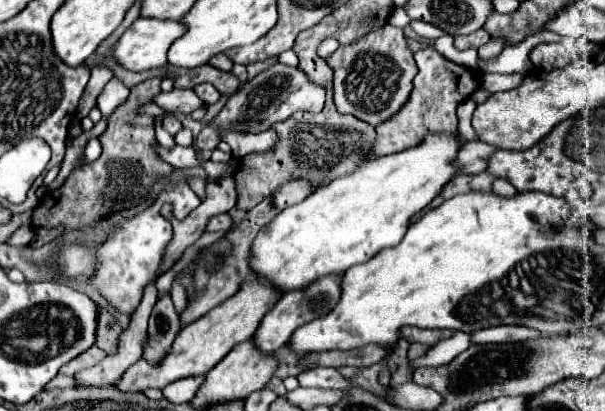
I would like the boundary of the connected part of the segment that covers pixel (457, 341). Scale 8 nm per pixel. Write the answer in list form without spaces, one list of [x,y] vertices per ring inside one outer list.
[[[455,333],[453,337],[445,339],[445,341],[439,341],[425,357],[419,357],[415,361],[411,361],[411,367],[419,367],[419,365],[445,365],[449,363],[453,357],[457,357],[457,353],[469,349],[473,345],[471,341],[471,333]]]

